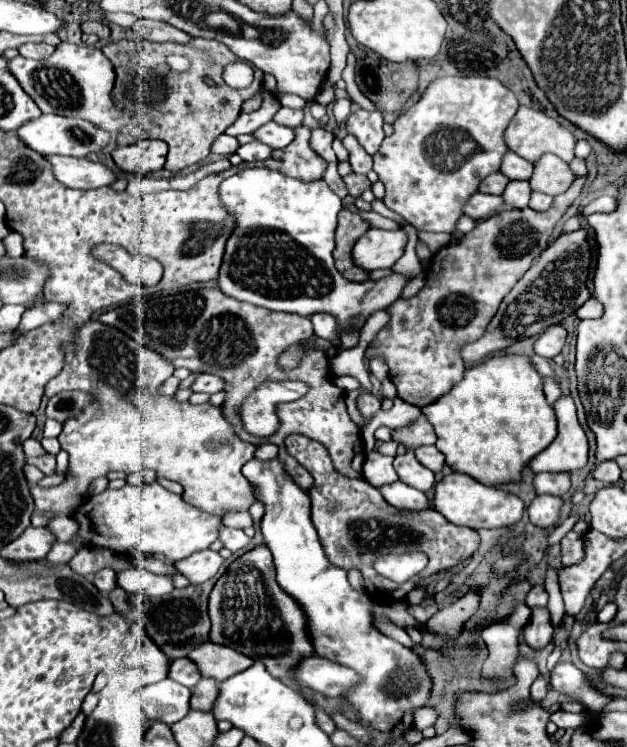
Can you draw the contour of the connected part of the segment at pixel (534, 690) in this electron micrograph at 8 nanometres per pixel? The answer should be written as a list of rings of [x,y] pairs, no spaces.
[[[539,675],[537,679],[535,679],[535,683],[531,685],[531,697],[533,699],[543,699],[547,695],[547,677],[545,675]]]

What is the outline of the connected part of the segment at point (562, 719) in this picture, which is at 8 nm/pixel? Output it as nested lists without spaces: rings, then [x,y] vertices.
[[[557,711],[557,713],[551,713],[549,717],[557,727],[563,727],[563,729],[577,729],[583,725],[585,721],[585,713],[567,713],[567,711]]]

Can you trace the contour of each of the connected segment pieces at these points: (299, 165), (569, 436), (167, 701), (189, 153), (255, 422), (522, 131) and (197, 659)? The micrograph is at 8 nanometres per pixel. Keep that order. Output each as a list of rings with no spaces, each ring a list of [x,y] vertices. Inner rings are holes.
[[[305,125],[295,127],[295,139],[287,147],[273,150],[273,155],[263,164],[301,181],[321,179],[327,163],[311,149],[309,139],[311,139],[309,127]]]
[[[561,397],[553,405],[557,413],[557,437],[553,443],[535,455],[527,467],[533,473],[571,473],[583,469],[589,461],[589,443],[583,427],[577,419],[577,409],[571,397]]]
[[[163,679],[155,685],[149,685],[143,695],[143,713],[149,721],[177,723],[189,711],[191,691],[171,679]]]
[[[193,37],[185,45],[171,43],[171,41],[167,41],[167,43],[145,41],[145,45],[141,43],[139,53],[129,49],[131,53],[127,53],[127,55],[119,53],[125,49],[119,49],[119,45],[115,45],[115,43],[109,43],[103,49],[109,55],[109,59],[123,59],[123,63],[113,63],[115,71],[119,71],[119,75],[127,75],[127,79],[123,79],[123,95],[127,95],[127,99],[131,99],[131,107],[135,107],[135,119],[145,125],[147,137],[161,139],[169,145],[165,169],[169,169],[173,173],[205,159],[209,155],[211,143],[221,133],[225,133],[225,129],[239,117],[243,101],[257,95],[259,87],[263,85],[263,73],[257,69],[255,81],[247,89],[227,87],[221,79],[223,65],[237,61],[237,57],[231,55],[231,51],[227,51],[227,47],[223,47],[223,43],[215,43],[213,39]],[[171,53],[187,57],[191,61],[189,71],[183,71],[183,73],[171,71],[165,63],[165,57]],[[123,67],[127,67],[127,71],[123,71]],[[205,75],[215,81],[213,87],[203,83]],[[221,101],[227,101],[227,103],[223,105]]]
[[[267,381],[263,385],[257,387],[257,391],[253,391],[251,395],[247,395],[247,399],[239,405],[239,417],[243,421],[243,427],[251,433],[251,435],[259,435],[259,437],[271,437],[277,429],[279,429],[279,417],[275,415],[275,407],[279,403],[295,401],[307,393],[307,385],[299,381]]]
[[[519,107],[515,117],[511,119],[511,123],[505,131],[505,143],[507,143],[509,151],[521,155],[527,161],[537,161],[543,153],[553,153],[553,155],[561,157],[563,161],[567,161],[567,163],[575,157],[573,155],[573,147],[575,147],[573,135],[565,127],[561,127],[555,119],[547,117],[541,111],[529,109],[529,107]]]
[[[211,641],[195,647],[191,655],[187,655],[197,667],[203,678],[217,679],[223,681],[235,673],[241,673],[243,669],[253,665],[253,659],[237,653],[231,647],[225,645],[215,645]]]

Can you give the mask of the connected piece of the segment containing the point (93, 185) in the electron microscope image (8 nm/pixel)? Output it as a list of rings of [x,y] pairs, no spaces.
[[[47,157],[53,165],[55,177],[73,189],[99,189],[111,187],[117,181],[117,175],[107,169],[103,163],[95,163],[83,157]]]

